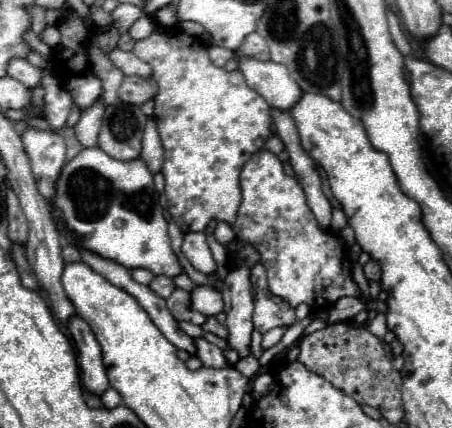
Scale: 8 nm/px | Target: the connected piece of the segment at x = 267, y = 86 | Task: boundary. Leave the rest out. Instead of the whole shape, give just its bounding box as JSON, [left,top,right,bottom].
[236,55,302,111]

